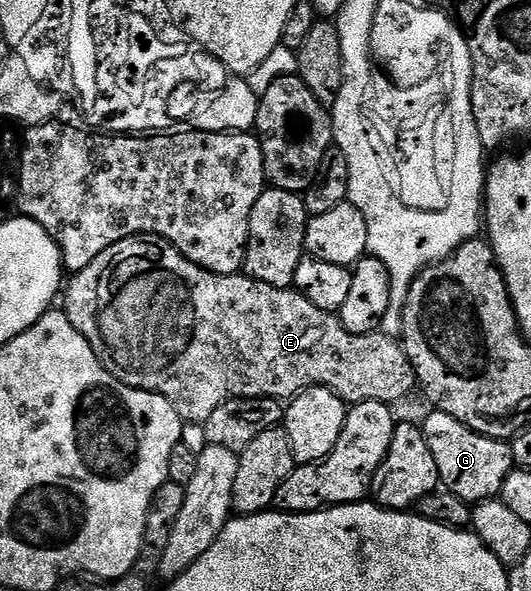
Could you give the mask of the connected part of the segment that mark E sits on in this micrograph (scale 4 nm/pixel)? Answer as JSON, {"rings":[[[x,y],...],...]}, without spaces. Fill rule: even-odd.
{"rings":[[[143,236],[125,238],[121,242],[109,246],[109,250],[105,250],[105,254],[93,258],[93,262],[89,262],[89,266],[85,266],[85,270],[74,273],[70,280],[65,288],[65,296],[67,292],[67,308],[65,307],[67,321],[82,336],[88,338],[100,336],[103,339],[103,344],[107,347],[108,354],[111,355],[112,361],[110,360],[110,363],[113,365],[120,382],[146,392],[156,392],[159,396],[165,397],[179,411],[179,417],[185,422],[206,425],[209,414],[213,414],[213,410],[217,410],[217,406],[221,406],[230,400],[270,398],[271,400],[287,402],[298,396],[299,393],[306,392],[308,388],[327,388],[330,392],[336,392],[348,405],[372,400],[392,406],[398,405],[398,400],[405,399],[411,391],[416,391],[417,388],[413,366],[409,362],[402,343],[396,337],[382,334],[369,336],[349,334],[349,330],[345,330],[345,326],[339,321],[338,315],[313,306],[313,302],[306,300],[301,293],[286,288],[274,288],[265,282],[254,280],[252,276],[246,274],[238,276],[213,274],[209,270],[189,262],[189,258],[181,255],[175,249],[175,245],[162,238],[144,238]]]}

